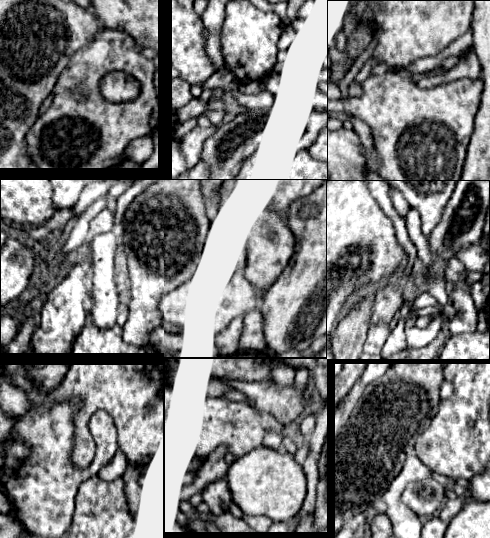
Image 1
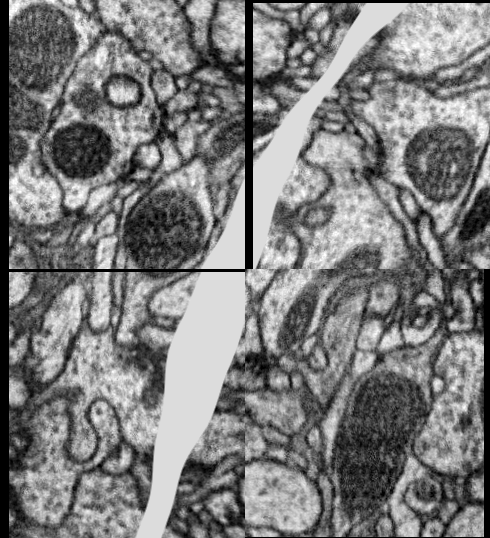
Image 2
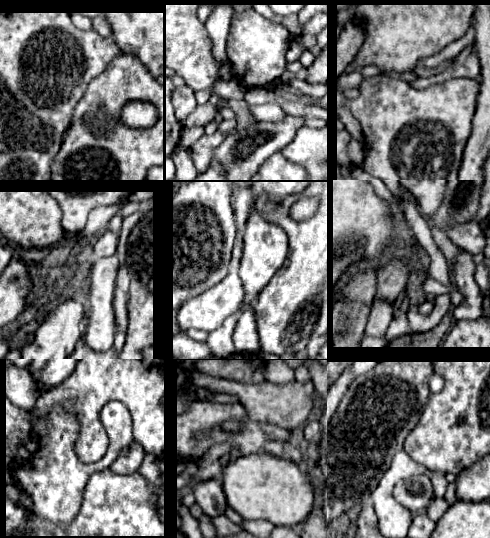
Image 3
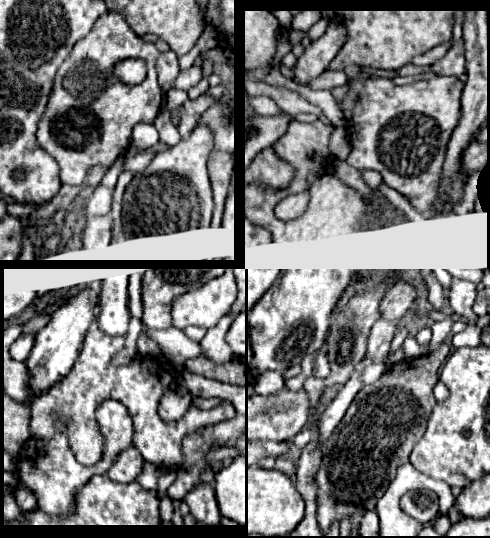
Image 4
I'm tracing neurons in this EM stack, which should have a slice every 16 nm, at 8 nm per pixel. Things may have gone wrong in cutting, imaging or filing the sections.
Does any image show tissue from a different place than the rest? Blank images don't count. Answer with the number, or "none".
none

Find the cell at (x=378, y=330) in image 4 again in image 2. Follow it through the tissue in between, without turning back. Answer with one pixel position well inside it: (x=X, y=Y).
(x=370, y=333)

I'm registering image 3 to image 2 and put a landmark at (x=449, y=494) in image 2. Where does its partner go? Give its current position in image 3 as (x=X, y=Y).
(x=440, y=491)

